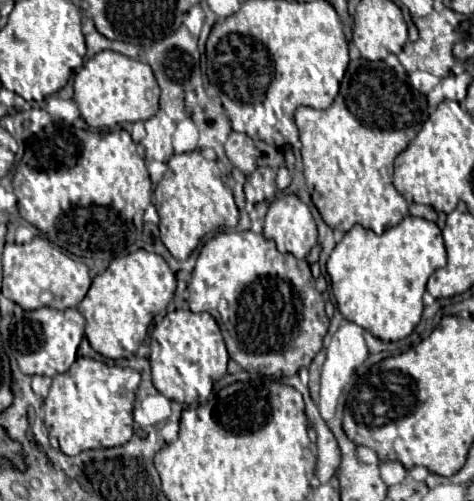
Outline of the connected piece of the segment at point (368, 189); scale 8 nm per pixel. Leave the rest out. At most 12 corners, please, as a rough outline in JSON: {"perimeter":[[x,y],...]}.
{"perimeter":[[353,58],[327,110],[295,122],[329,228],[407,216],[393,160],[421,130],[409,84]]}

